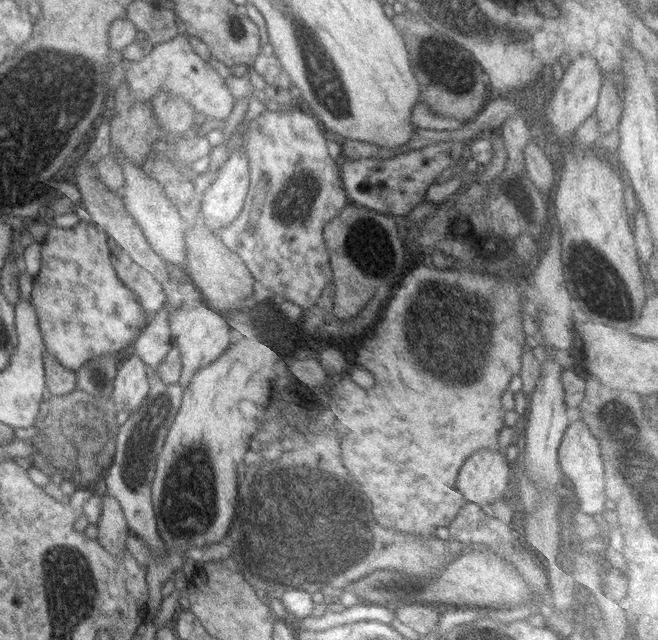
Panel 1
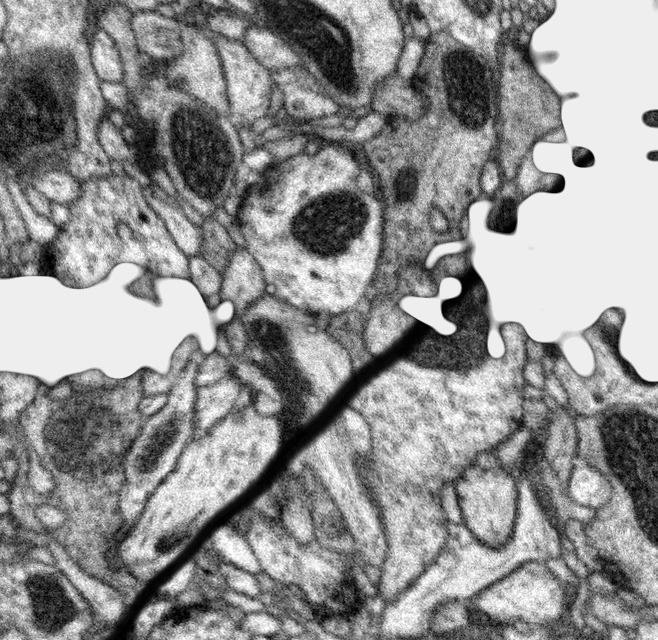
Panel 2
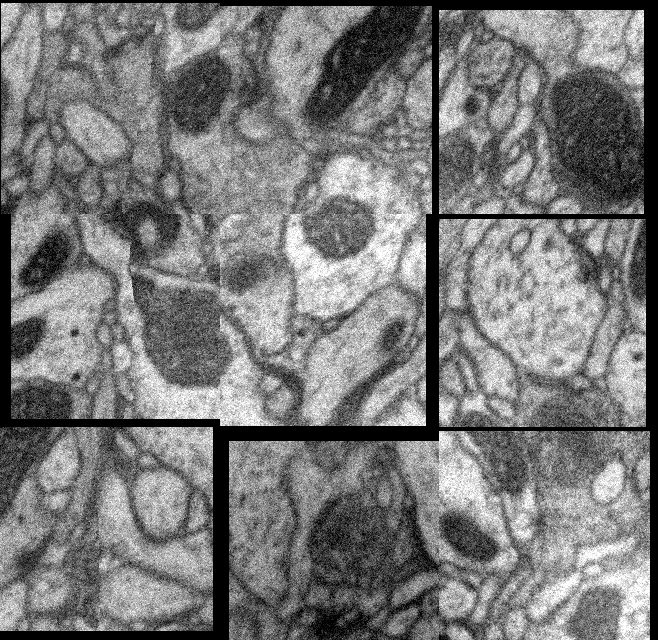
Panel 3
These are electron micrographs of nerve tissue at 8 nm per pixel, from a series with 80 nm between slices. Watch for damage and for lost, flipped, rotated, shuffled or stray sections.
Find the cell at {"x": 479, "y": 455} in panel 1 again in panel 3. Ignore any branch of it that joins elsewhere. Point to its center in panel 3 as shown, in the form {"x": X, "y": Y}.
{"x": 160, "y": 496}

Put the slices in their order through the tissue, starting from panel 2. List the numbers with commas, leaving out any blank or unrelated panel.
2, 3, 1

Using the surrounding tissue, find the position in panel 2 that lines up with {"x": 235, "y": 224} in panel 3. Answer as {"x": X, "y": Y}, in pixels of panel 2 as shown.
{"x": 429, "y": 215}

